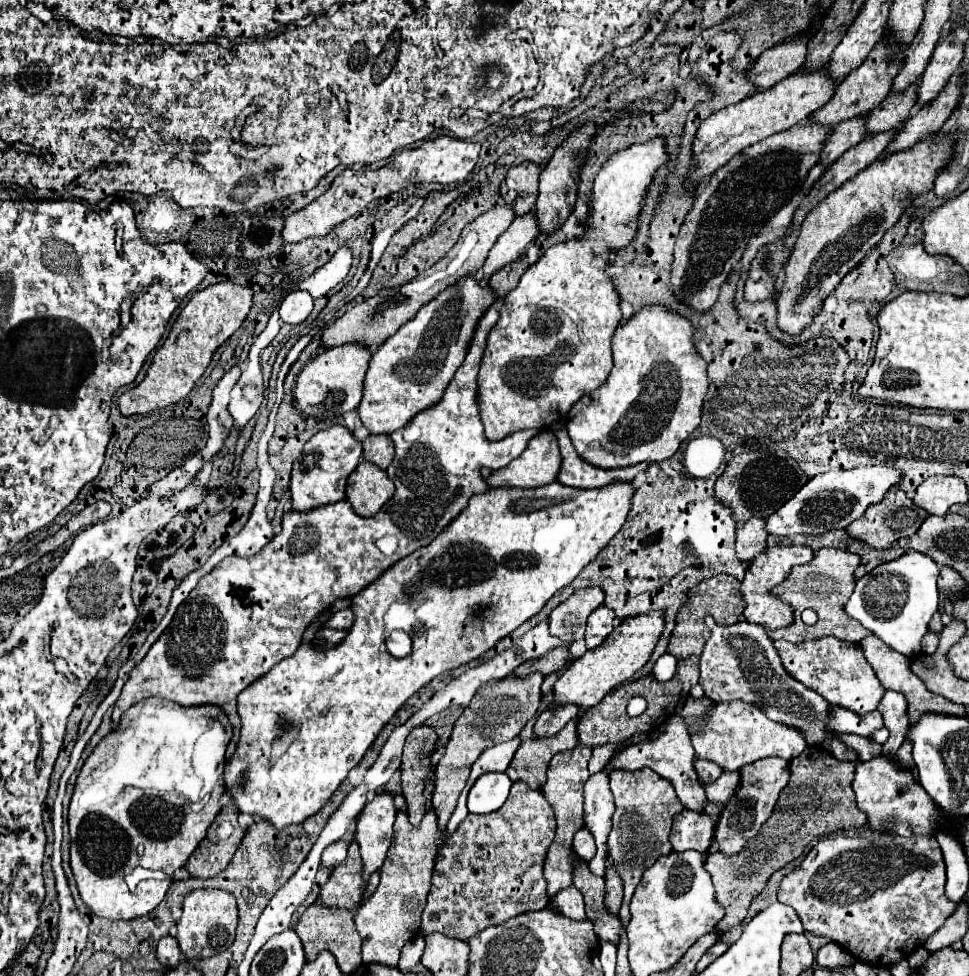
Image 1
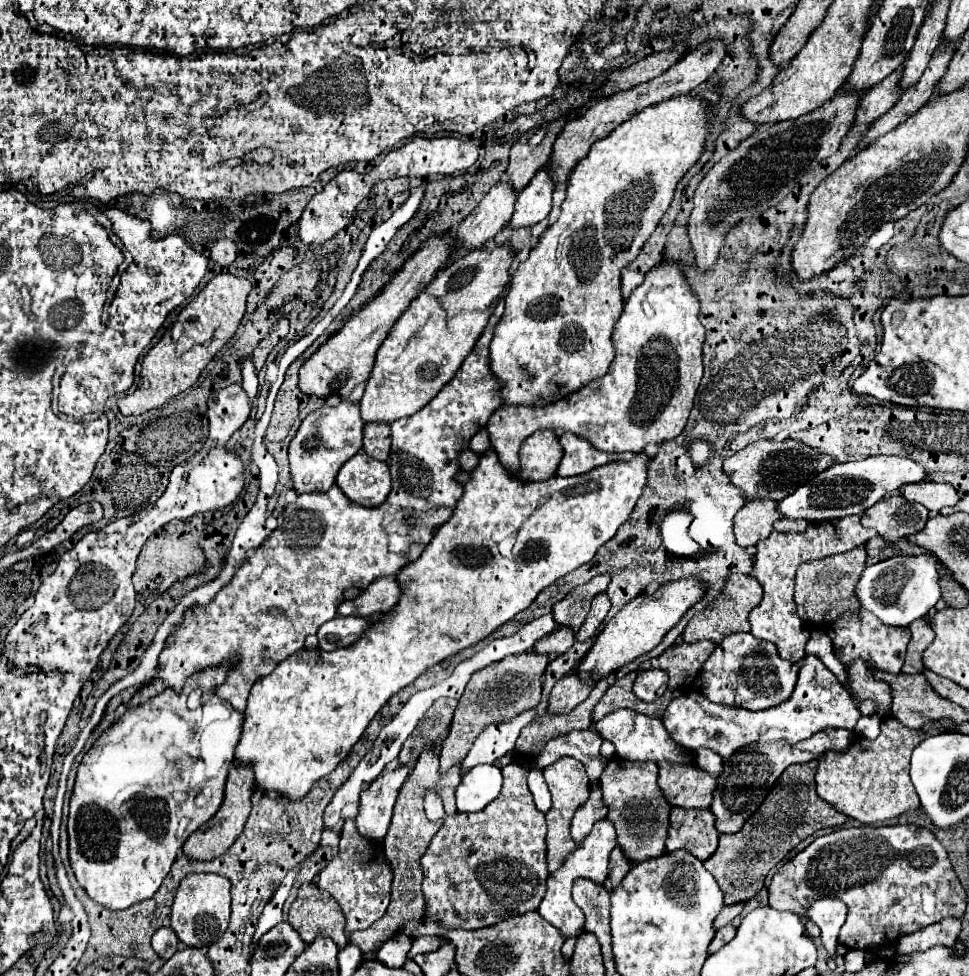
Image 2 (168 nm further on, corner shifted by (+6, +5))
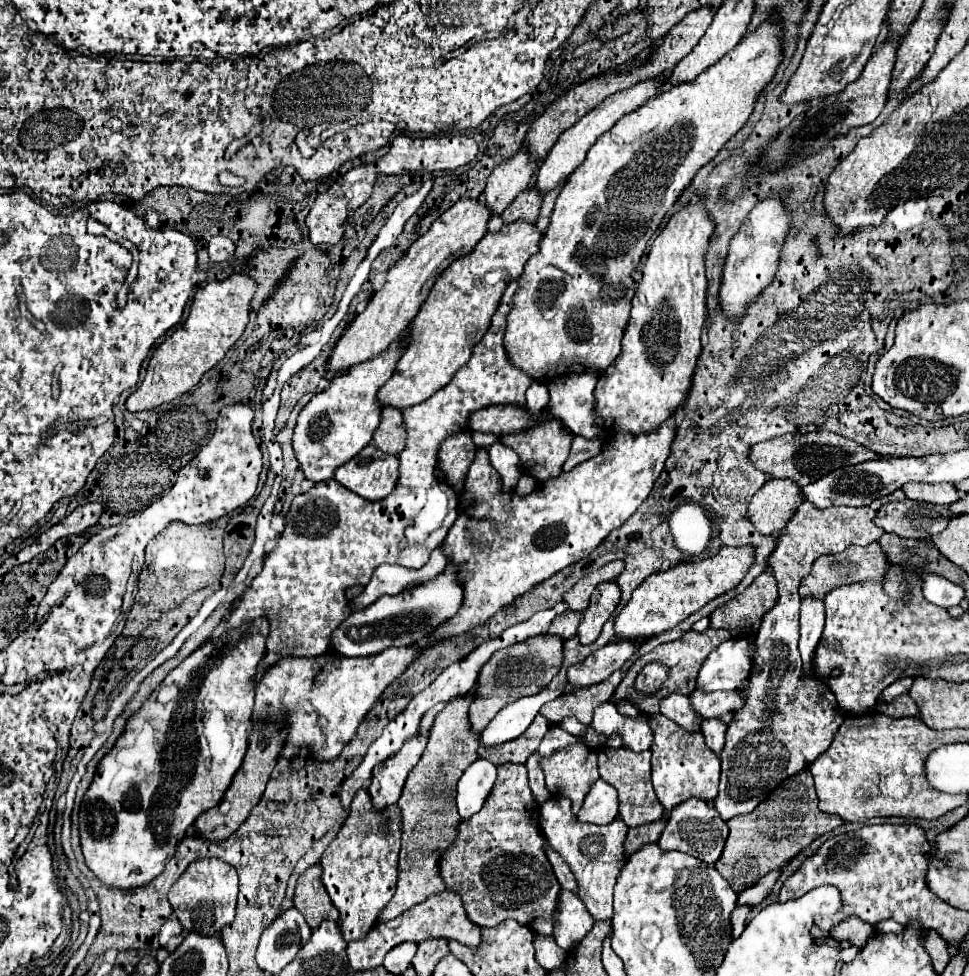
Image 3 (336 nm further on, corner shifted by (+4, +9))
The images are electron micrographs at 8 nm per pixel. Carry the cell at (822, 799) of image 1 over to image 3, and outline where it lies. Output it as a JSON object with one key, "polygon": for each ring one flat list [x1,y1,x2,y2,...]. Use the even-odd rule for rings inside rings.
{"polygon":[[809,769,799,771,799,775,793,775,793,779,781,783,781,787,777,787,773,795,769,795,769,799,757,807,757,811,727,821,729,837,721,859,715,863,715,869,729,881,735,893,741,893,743,889,753,887,769,871,781,869,813,839,833,831,841,823,841,819,835,815,825,815,817,807,817,795]]}

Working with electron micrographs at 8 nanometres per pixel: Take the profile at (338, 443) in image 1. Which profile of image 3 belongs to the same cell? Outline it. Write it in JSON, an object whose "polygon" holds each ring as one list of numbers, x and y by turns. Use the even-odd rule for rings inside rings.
{"polygon":[[401,333,401,339,391,343,389,349,385,351,385,355,377,355,375,359,369,359,365,363,359,363,355,367,351,367,343,377,333,377,333,381,329,383,329,387,321,393,317,393,299,413,297,425,295,425,295,435,293,435,293,451,295,457,299,461,299,469,305,473,305,479,317,483,317,481,325,481,331,479,335,469,343,463,347,463,351,457,355,457,363,447,367,447,371,443,371,435,379,425,379,415,381,415,381,407,377,403,377,389,385,383,385,379,389,379,395,371,397,359,401,357,401,343,403,343,405,333]]}

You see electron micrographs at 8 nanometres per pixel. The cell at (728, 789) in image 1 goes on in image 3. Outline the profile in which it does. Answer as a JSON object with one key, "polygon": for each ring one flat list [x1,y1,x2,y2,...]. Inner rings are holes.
{"polygon":[[611,701,599,705,593,717,595,717,595,721,591,721,589,725,579,723,577,719,565,719,565,723,561,723,561,727,567,729,569,733,575,733,575,735,583,735,589,729,595,731,595,733,601,733,605,737,619,735,623,747,631,749,635,753,651,749,653,729,651,729,647,717,621,715]]}

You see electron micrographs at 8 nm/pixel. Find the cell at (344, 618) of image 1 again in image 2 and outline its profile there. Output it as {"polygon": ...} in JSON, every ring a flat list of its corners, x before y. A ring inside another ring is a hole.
{"polygon":[[383,575,379,579,373,579,373,583,361,591,361,595,353,601,345,601,339,605,337,615,359,615,359,617,373,617,387,613,391,607,399,603,399,589,397,575]]}

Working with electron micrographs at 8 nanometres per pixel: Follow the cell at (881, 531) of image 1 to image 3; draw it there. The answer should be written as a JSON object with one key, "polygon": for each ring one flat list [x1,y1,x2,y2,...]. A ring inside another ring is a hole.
{"polygon":[[913,499,887,501,877,511,873,523,883,527,887,533,897,533,899,537,927,539,941,533,947,527,949,509,945,505,933,505]]}

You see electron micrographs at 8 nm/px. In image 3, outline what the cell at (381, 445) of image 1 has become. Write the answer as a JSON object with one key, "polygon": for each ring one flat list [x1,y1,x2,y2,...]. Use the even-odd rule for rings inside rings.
{"polygon":[[385,407,381,411,381,423,373,433,373,445,379,451,399,455,405,447,405,427,401,419,401,411,393,407]]}

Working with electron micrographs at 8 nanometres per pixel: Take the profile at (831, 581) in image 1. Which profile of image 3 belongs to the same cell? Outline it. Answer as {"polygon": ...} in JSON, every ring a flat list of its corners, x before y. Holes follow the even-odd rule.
{"polygon":[[871,543,867,547,847,547,845,551,841,553,835,553,835,555,821,555,815,563,813,563,813,569,807,577,801,579,801,585,799,585,799,595,805,599,809,595,817,597,817,599,825,599,825,595,829,591,833,591,835,587,841,587,841,585,851,585,851,583,863,583,863,581,877,581,885,567,887,567,887,559,885,559,885,553,883,549,879,547,879,543]]}

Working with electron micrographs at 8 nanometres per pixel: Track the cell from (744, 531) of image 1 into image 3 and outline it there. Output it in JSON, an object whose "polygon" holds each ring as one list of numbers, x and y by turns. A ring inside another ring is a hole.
{"polygon":[[769,479,751,499,747,519,761,535,777,535,801,505,801,489,791,479]]}

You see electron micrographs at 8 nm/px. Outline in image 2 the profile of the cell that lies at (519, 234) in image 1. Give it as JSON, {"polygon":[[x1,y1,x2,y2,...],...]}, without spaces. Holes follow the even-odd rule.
{"polygon":[[545,165,529,181,529,185,523,187,523,191,519,191,515,213,509,221,509,227,521,229,543,221,551,211,553,191,555,191,555,183,551,179,551,169]]}

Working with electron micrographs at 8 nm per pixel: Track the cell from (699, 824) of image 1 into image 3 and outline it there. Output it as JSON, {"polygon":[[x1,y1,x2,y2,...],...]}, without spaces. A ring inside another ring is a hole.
{"polygon":[[689,799,689,801,671,809,669,821,667,821,667,825,661,833,661,839,659,839,659,847,663,851,675,849,675,851,689,853,689,855,713,865,723,851,725,839,727,839,727,823,721,819,721,815,717,815,717,809,713,805,709,805,707,801]]}

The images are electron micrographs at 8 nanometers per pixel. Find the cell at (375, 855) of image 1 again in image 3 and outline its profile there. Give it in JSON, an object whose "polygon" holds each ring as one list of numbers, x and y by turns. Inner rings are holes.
{"polygon":[[415,735,407,739,407,743,387,761,379,763,373,769,373,779,369,785,369,795,371,795,371,805,375,811,383,811,385,807,391,807,399,801,403,783,409,775,409,771,417,765,423,749,425,749,427,737]]}

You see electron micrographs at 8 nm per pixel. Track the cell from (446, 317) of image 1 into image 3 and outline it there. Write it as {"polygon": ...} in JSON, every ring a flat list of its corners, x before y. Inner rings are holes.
{"polygon":[[527,221,503,225,499,233,487,233,477,243,475,251,453,261,439,275,427,301,409,325,401,361,397,361,393,377,377,393,381,407,407,409,429,399,453,379,457,369,471,359,473,345,477,345,489,329,491,317,507,287,507,279,523,273,527,259,537,253,539,241,541,233]]}

